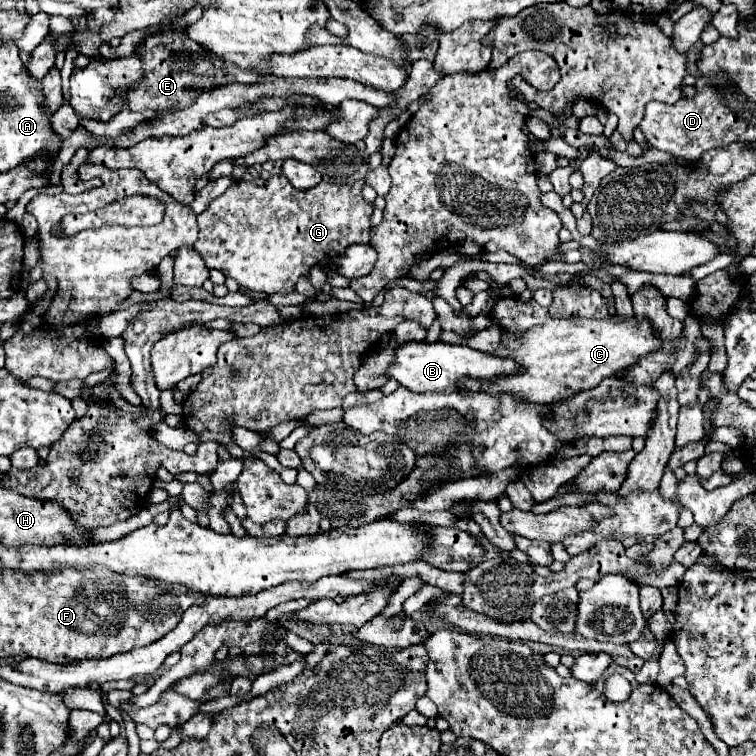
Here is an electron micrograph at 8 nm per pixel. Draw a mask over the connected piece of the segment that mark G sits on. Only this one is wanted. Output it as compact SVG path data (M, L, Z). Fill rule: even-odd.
M282 174L266 180L264 186L240 180L222 196L214 198L202 214L198 214L200 234L194 250L202 256L208 268L220 270L224 276L234 278L248 290L264 294L294 292L298 278L308 276L316 264L332 262L350 244L368 244L370 216L374 208L362 198L364 186L366 180L356 180L354 184L320 182L308 190L296 190Z

